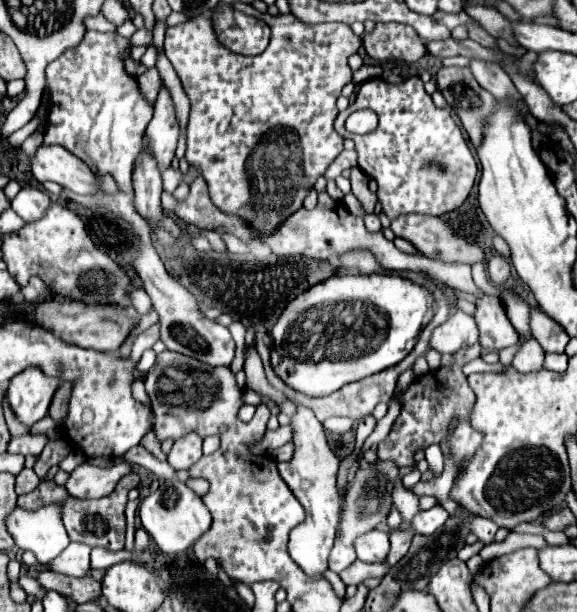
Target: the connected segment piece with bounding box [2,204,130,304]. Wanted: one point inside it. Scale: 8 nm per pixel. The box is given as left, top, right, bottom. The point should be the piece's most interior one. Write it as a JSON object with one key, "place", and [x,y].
{"place":[57,248]}

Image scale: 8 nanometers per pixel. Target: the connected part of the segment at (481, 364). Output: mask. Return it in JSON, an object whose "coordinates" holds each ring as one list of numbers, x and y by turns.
{"coordinates":[[476,358,476,360,472,360,472,362,468,362,468,364,464,364,464,368,462,368,462,372,464,372,464,376,470,376,472,372,502,372,502,364,486,364,482,358]]}

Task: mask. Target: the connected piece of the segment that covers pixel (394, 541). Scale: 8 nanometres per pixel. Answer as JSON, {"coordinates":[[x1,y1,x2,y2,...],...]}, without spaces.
{"coordinates":[[394,530,390,534,390,552,386,556,386,566,394,566,398,560,402,560,402,556,408,552,410,548,410,540,412,540,414,532,402,532,402,530]]}

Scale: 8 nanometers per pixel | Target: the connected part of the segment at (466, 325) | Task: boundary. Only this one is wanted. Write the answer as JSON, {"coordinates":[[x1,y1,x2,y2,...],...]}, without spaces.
{"coordinates":[[456,312,448,322,436,328,432,334,432,348,440,354,452,354,462,348,476,344,480,338,480,330,472,316,464,312]]}

